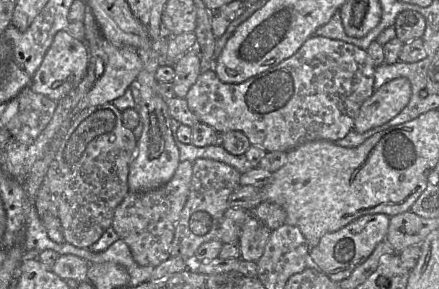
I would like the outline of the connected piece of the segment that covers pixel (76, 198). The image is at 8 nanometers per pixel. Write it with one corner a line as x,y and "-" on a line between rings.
112,103
90,107
79,113
64,131
64,139
34,200
39,218
56,216
67,243
77,248
91,247
112,226
115,209
129,193
128,175
137,147
138,140
133,131
124,125
122,112

